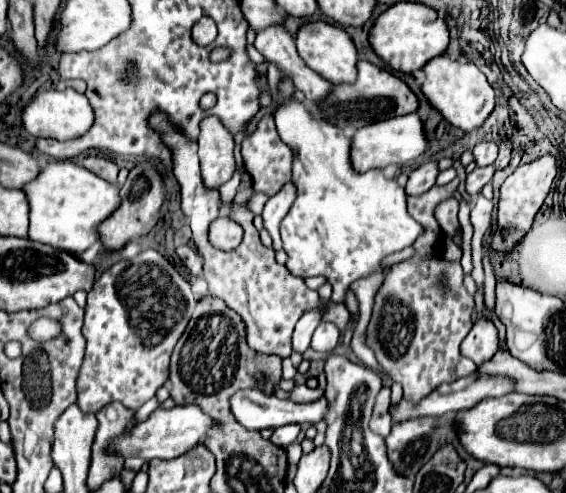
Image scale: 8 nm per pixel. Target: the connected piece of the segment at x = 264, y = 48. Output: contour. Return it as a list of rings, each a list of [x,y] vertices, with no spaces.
[[[268,26],[260,30],[254,46],[268,62],[274,62],[280,68],[282,78],[292,80],[296,90],[300,90],[310,102],[322,100],[332,88],[328,80],[302,62],[296,52],[294,38],[284,30],[284,26]]]

